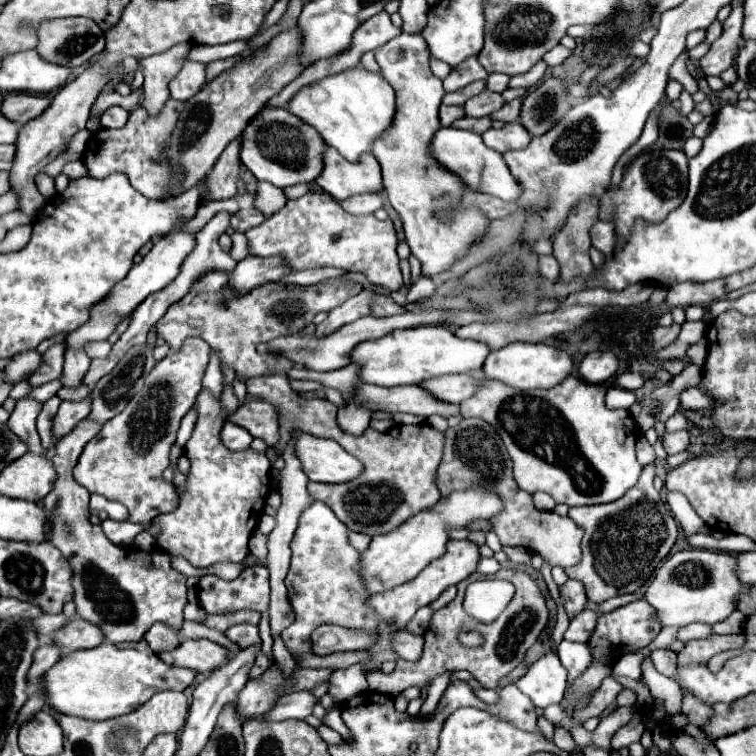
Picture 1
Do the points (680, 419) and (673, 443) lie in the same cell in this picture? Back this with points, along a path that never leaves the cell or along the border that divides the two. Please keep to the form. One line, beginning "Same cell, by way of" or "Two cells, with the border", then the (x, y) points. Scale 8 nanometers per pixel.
Two cells, with the border (666, 432), (677, 433), (681, 430), (688, 430)

